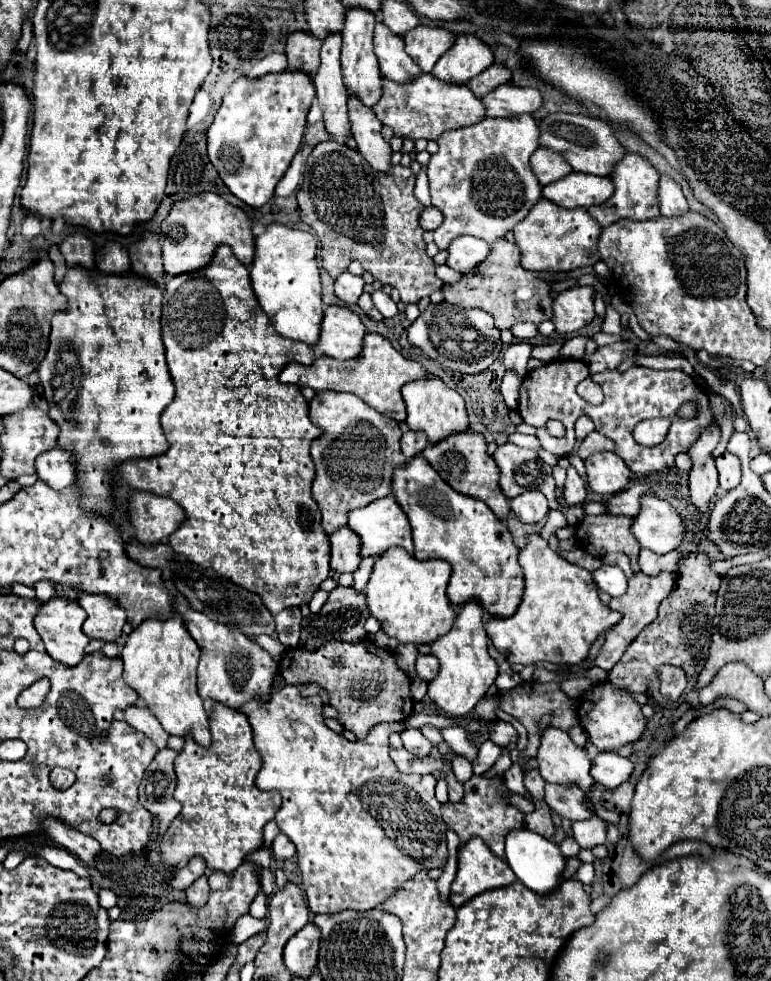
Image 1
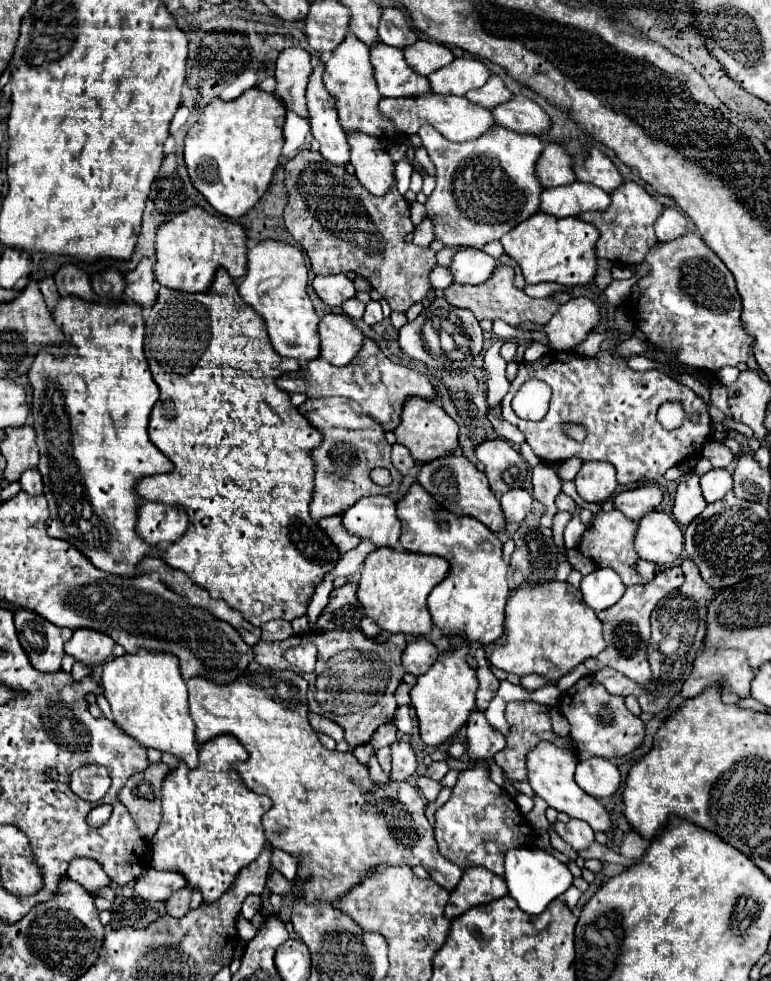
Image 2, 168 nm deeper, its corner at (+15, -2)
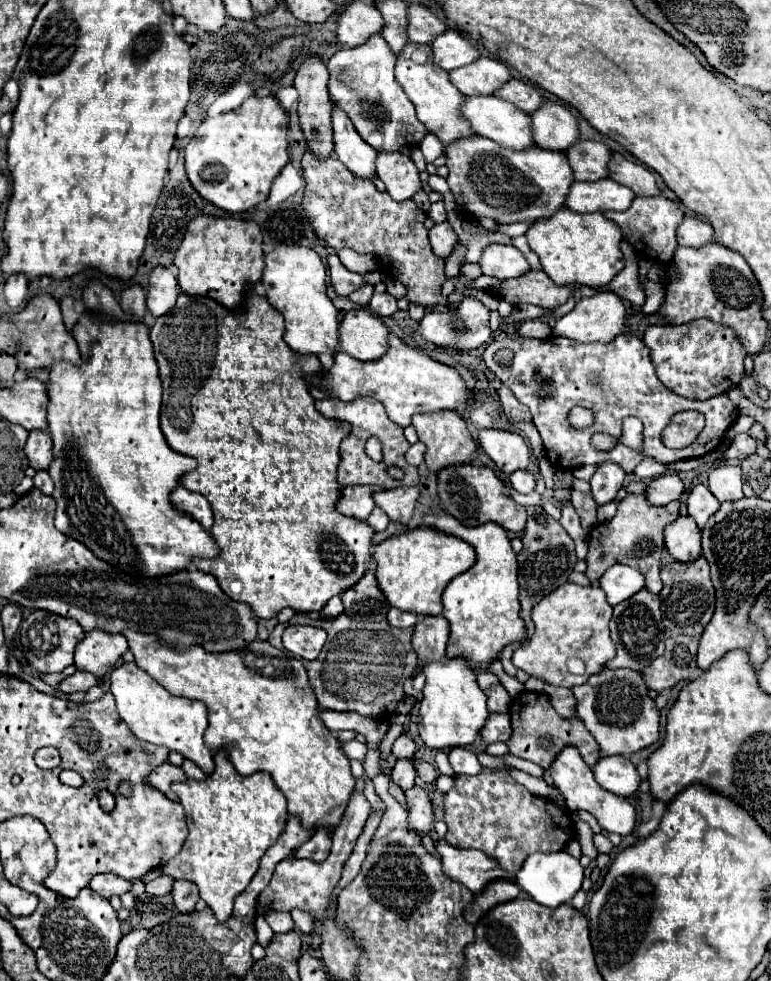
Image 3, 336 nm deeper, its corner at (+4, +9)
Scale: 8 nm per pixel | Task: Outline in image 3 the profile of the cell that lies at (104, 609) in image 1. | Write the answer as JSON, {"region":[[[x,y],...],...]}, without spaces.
{"region":[[[92,630],[76,648],[74,666],[78,670],[92,672],[94,676],[102,678],[118,664],[126,650],[128,642],[122,634],[106,634],[100,630]]]}

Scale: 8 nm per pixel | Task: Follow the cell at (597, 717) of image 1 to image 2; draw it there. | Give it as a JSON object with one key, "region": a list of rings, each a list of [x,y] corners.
{"region":[[[591,675],[581,677],[567,693],[561,695],[559,711],[571,725],[571,739],[577,749],[577,759],[623,757],[637,749],[645,737],[643,721],[629,713],[623,703],[623,697],[611,695]]]}

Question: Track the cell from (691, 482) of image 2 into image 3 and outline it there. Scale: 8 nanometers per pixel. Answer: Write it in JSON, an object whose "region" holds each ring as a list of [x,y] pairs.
{"region":[[[698,484],[690,494],[688,494],[688,500],[686,500],[686,512],[688,516],[692,516],[696,520],[696,524],[700,528],[706,526],[708,518],[714,516],[720,508],[720,502],[714,498],[714,494],[708,490],[708,486],[704,484]]]}

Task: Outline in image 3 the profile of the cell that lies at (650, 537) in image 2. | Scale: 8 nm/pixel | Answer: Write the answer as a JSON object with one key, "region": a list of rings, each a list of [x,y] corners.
{"region":[[[688,516],[676,518],[664,532],[664,544],[672,558],[678,562],[694,562],[702,552],[702,532]]]}

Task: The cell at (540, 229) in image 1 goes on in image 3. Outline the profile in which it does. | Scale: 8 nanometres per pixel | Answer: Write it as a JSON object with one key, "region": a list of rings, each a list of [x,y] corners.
{"region":[[[562,208],[552,218],[536,220],[534,226],[526,232],[530,248],[538,254],[542,270],[556,282],[558,286],[606,286],[622,268],[624,268],[624,256],[620,250],[622,232],[618,226],[604,218],[604,214],[572,214],[568,208]]]}

